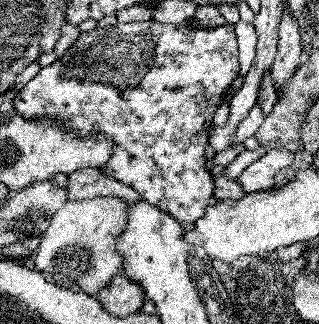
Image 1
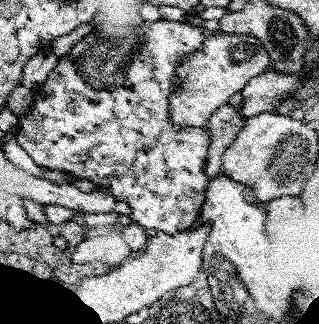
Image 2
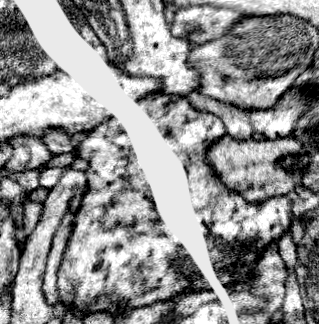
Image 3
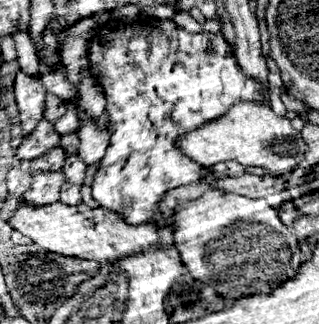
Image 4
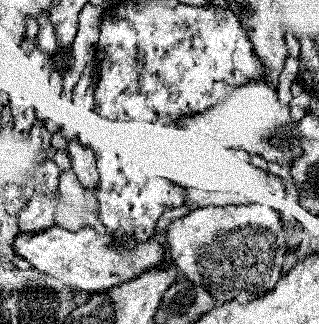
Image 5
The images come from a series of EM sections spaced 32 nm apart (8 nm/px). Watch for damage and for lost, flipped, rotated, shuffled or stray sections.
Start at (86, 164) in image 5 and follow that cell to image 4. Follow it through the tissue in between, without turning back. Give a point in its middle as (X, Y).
(94, 145)

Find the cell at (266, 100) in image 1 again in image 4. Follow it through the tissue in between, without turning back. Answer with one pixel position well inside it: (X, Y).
(32, 148)

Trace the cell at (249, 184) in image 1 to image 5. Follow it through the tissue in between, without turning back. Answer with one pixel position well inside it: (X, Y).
(39, 216)

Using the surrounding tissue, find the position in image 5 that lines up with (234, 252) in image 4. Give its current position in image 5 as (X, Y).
(224, 257)

